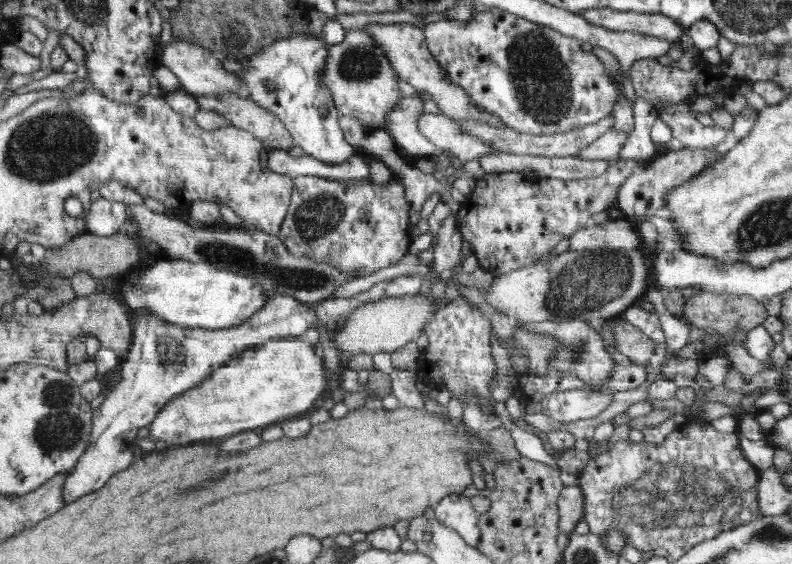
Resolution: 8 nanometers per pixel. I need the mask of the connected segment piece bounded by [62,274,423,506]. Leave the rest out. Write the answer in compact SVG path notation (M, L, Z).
M421 274L400 276L388 282L378 282L370 290L360 292L354 298L325 299L318 306L308 306L308 303L298 302L294 297L274 294L264 308L247 321L228 330L207 331L204 328L180 327L157 319L155 315L141 315L133 324L132 346L125 353L126 362L120 363L122 380L106 394L101 406L93 410L91 437L76 466L68 473L63 486L62 506L100 490L112 475L127 469L134 458L138 458L138 450L134 446L138 428L146 428L171 399L202 382L216 368L224 366L236 352L243 352L248 346L257 346L262 342L287 338L289 335L304 335L306 328L310 328L312 324L334 330L356 308L383 298L396 299L416 295L422 285Z

